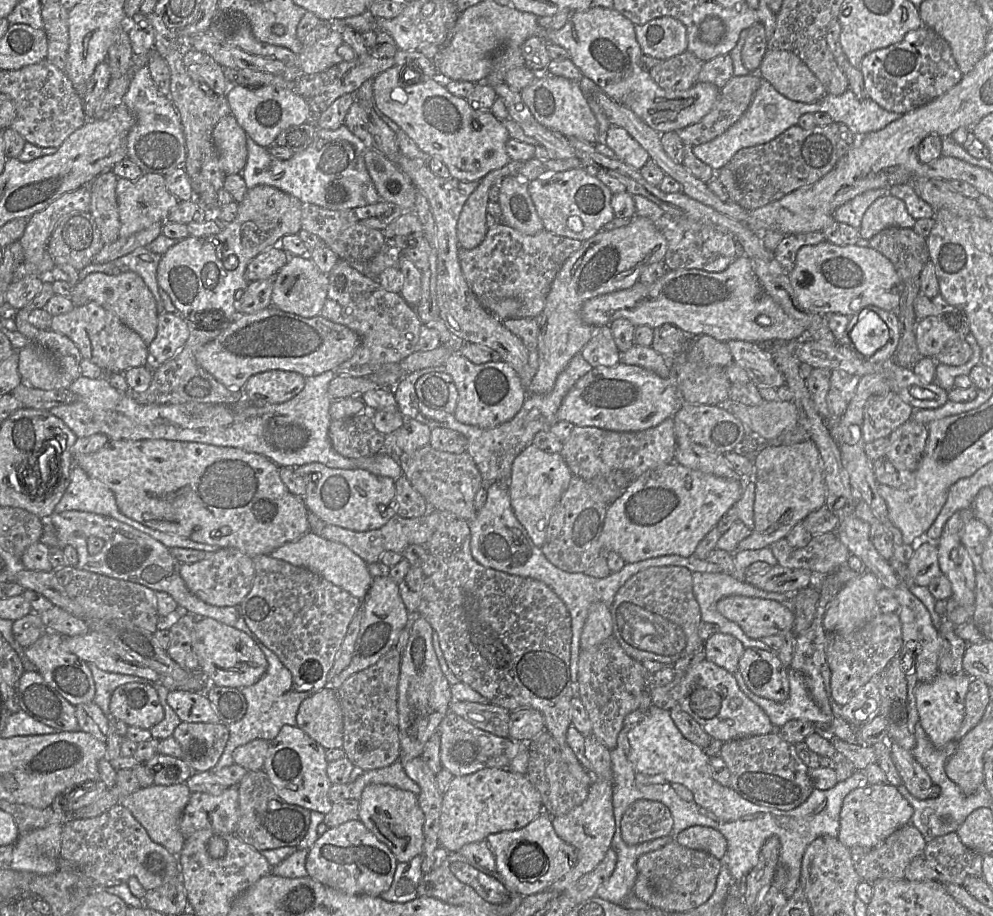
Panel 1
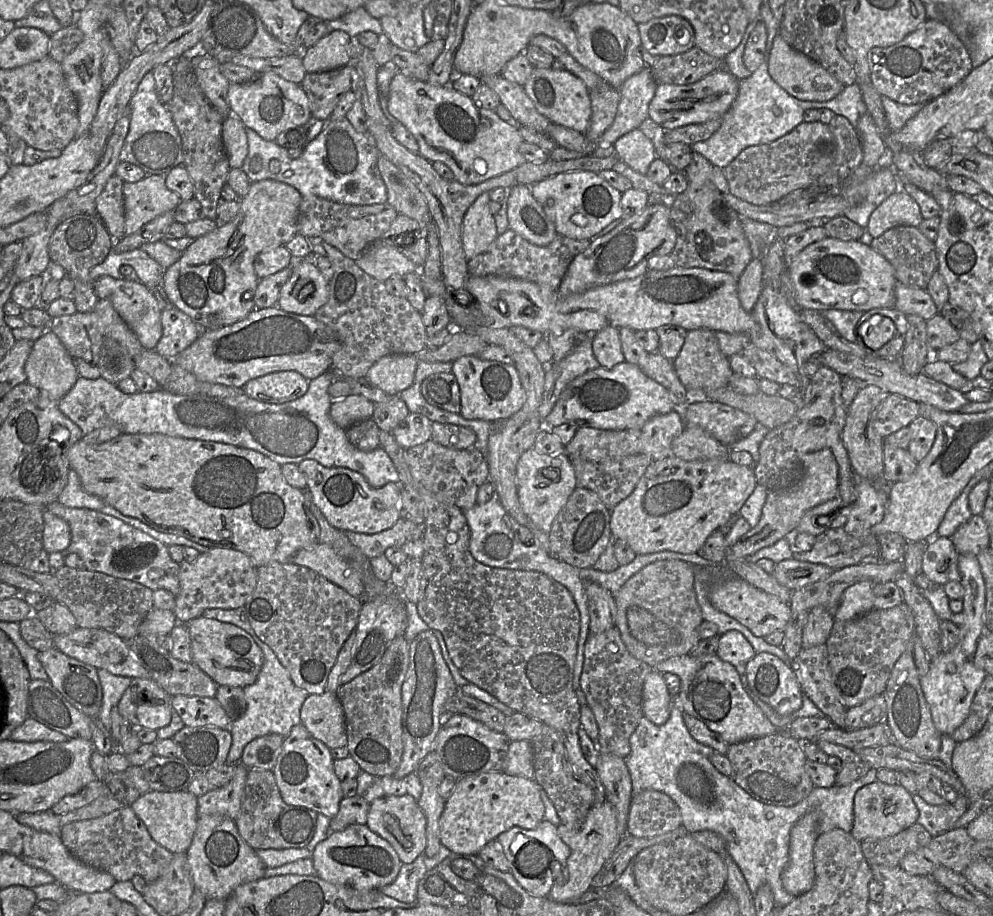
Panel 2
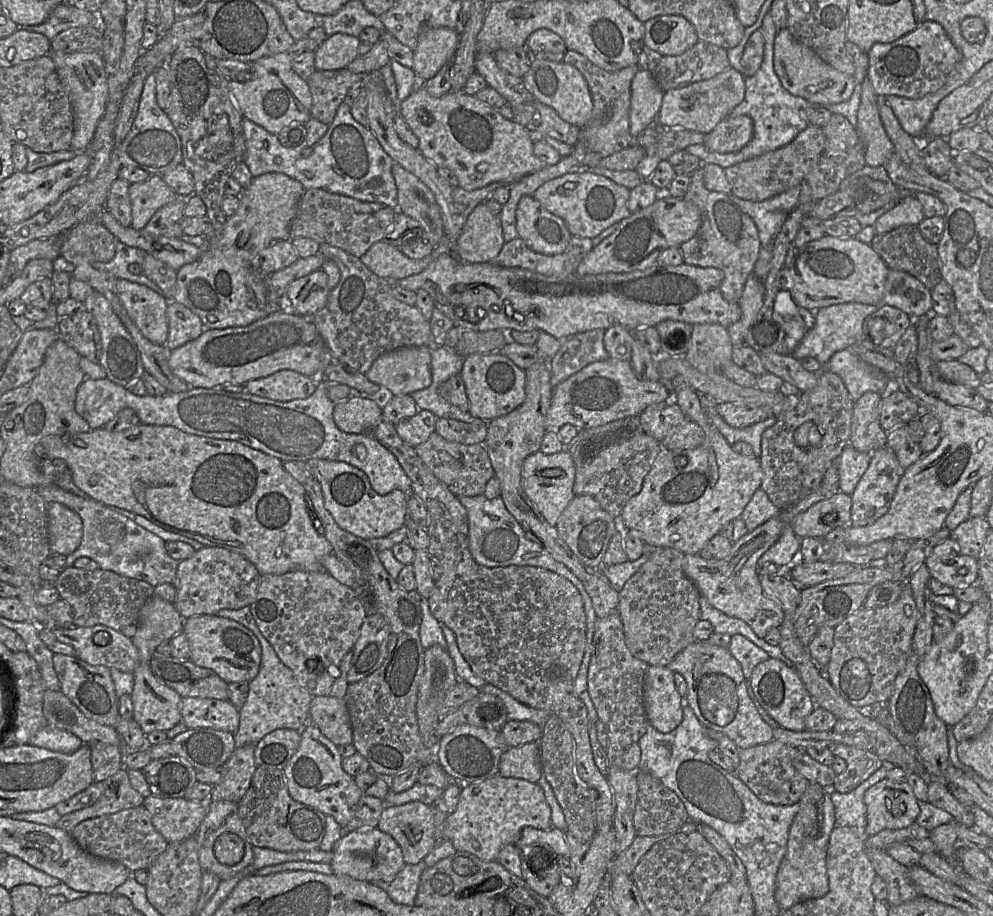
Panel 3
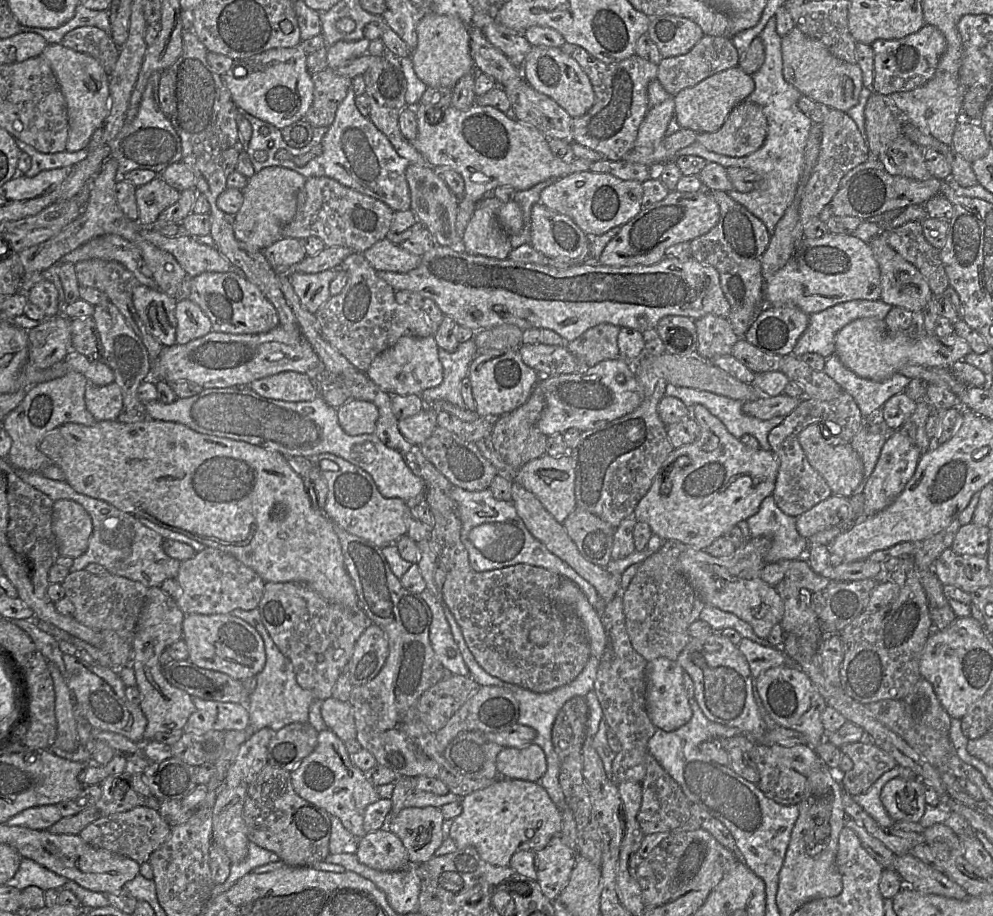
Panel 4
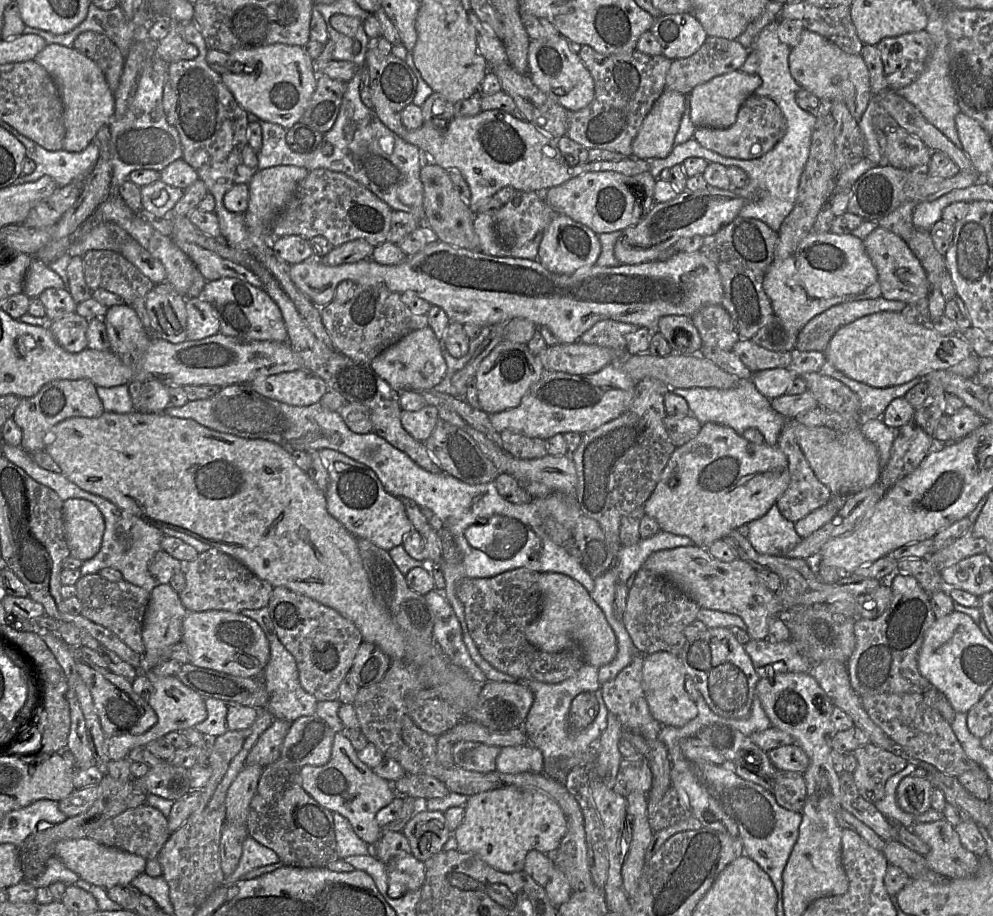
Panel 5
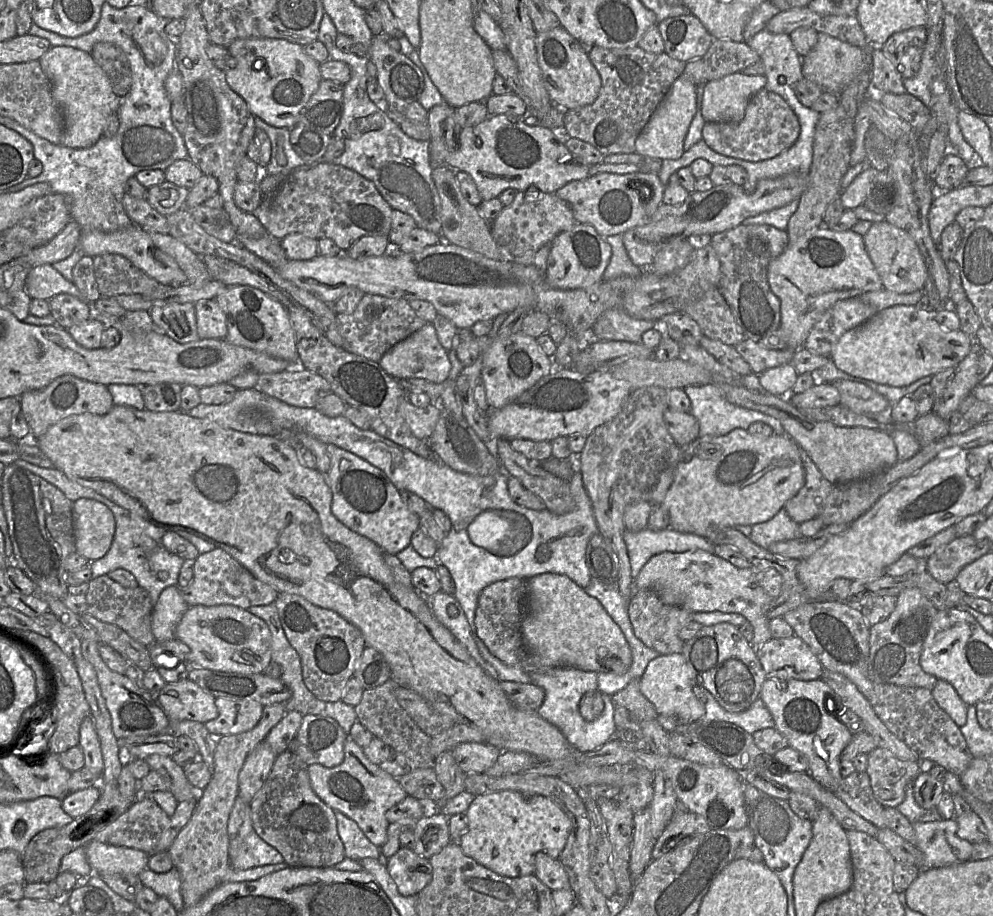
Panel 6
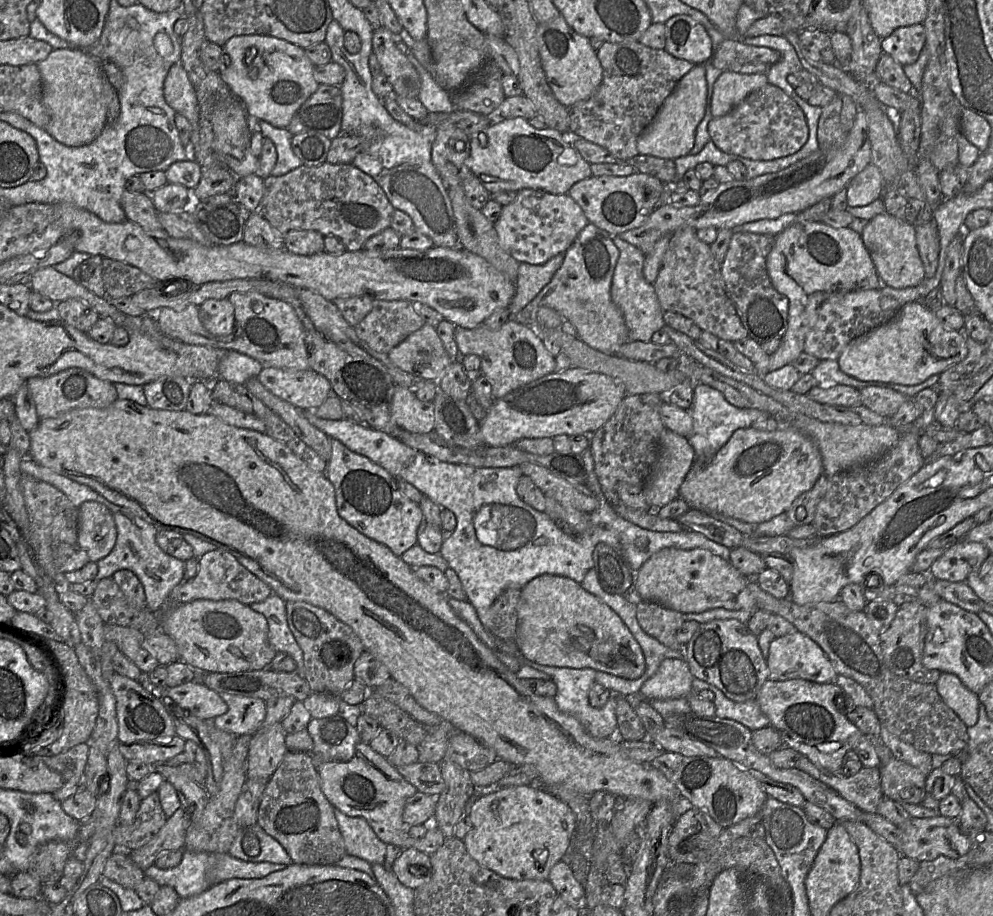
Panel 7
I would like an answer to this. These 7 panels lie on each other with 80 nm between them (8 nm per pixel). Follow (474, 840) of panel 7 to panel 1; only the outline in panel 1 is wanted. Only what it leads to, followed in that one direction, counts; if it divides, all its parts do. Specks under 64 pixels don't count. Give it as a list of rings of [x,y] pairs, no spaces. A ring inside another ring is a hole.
[[[485,768],[466,776],[453,777],[442,797],[439,845],[449,853],[458,853],[463,846],[484,841],[491,834],[519,830],[541,813],[541,806],[540,793],[530,780],[507,768]]]

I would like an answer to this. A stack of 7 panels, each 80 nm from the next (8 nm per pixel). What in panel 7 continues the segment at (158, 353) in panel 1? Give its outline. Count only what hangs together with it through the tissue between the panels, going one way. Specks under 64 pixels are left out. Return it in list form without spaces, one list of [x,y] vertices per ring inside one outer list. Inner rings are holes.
[[[228,298],[208,299],[198,307],[200,320],[208,332],[216,336],[227,336],[234,331],[234,306]]]

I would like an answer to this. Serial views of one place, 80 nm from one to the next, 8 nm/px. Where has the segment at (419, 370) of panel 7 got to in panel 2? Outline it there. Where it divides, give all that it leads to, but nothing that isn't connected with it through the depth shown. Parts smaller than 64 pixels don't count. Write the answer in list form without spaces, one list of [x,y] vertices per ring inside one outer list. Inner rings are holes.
[[[386,355],[369,368],[364,378],[387,395],[398,396],[413,384],[418,362],[417,355]]]

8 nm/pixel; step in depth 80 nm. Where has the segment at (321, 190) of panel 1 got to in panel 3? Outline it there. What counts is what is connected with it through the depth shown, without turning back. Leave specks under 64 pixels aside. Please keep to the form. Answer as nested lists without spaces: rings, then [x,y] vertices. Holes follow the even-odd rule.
[[[342,102],[337,109],[335,117],[328,125],[327,132],[313,146],[308,157],[301,157],[302,151],[307,147],[282,146],[276,134],[270,133],[261,126],[243,117],[243,135],[246,150],[243,162],[248,166],[255,178],[268,172],[279,172],[299,181],[305,189],[321,188],[326,191],[348,196],[363,202],[377,202],[396,210],[397,187],[392,174],[393,159],[383,150],[377,138],[368,127],[358,123],[351,115],[351,106]]]

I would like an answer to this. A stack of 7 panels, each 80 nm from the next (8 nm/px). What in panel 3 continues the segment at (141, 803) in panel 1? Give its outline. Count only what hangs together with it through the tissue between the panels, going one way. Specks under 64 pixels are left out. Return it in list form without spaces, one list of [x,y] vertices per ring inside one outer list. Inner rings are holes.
[[[150,795],[142,806],[149,812],[154,828],[168,843],[194,836],[207,814],[207,801],[162,798]]]

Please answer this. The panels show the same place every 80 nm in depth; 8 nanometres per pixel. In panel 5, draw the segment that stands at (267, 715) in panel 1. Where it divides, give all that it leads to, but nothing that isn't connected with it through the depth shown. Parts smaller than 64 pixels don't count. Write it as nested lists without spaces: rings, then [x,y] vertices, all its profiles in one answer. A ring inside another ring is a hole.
[[[267,607],[250,609],[252,612],[257,611],[254,617],[259,620],[260,626],[265,631],[270,645],[270,658],[261,674],[264,676],[264,685],[269,694],[269,701],[265,707],[275,719],[283,719],[294,722],[302,716],[315,714],[316,703],[315,697],[307,693],[301,686],[295,658],[281,643],[275,632],[273,622],[271,620]]]

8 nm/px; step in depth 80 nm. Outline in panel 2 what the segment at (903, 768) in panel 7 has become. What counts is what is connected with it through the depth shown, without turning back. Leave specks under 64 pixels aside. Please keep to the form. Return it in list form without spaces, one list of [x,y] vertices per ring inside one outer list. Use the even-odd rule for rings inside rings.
[[[818,741],[816,744],[828,756],[835,756],[842,762],[841,769],[837,771],[835,786],[847,786],[872,769],[869,763],[850,748],[827,741]]]

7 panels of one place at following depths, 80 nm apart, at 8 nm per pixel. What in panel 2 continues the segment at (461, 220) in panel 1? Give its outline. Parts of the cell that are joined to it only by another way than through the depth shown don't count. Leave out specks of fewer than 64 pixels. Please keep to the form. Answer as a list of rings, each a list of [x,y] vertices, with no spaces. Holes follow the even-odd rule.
[[[489,192],[482,193],[466,211],[461,227],[461,243],[467,260],[484,253],[498,236],[494,215],[489,210]]]

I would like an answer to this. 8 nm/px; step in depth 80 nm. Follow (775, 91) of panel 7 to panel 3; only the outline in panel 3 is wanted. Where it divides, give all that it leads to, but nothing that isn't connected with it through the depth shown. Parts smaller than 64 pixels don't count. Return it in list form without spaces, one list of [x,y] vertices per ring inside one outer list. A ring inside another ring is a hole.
[[[728,115],[705,135],[703,144],[711,152],[733,153],[742,150],[752,137],[753,121],[750,117]]]

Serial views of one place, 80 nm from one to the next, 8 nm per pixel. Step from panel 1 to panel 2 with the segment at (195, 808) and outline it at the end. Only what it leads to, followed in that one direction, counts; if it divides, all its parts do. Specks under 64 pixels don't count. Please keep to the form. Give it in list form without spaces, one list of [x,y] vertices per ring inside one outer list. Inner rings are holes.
[[[241,762],[235,764],[235,773],[228,784],[197,797],[198,817],[223,814],[236,819],[249,769]]]

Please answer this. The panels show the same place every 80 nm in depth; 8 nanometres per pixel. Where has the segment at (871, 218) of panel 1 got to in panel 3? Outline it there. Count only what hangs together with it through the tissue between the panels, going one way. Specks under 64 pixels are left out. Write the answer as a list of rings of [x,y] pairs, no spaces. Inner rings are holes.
[[[904,192],[894,206],[876,220],[873,228],[876,235],[880,235],[900,226],[919,225],[925,218],[921,203],[913,194]]]

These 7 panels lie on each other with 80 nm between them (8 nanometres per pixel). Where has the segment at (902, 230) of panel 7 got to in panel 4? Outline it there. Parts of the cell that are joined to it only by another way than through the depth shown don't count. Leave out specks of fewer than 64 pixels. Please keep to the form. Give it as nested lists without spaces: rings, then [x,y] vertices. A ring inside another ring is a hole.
[[[880,234],[869,245],[881,272],[880,299],[893,307],[912,312],[923,311],[934,295],[926,278],[889,246]]]

